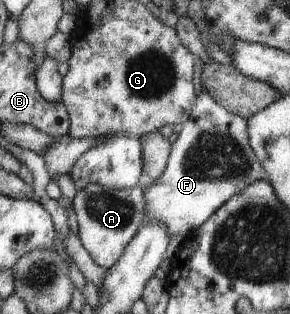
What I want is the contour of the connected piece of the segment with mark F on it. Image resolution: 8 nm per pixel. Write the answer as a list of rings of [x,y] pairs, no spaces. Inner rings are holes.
[[[200,87],[192,117],[182,124],[182,130],[171,147],[165,173],[145,190],[145,220],[156,218],[162,222],[166,230],[170,230],[170,237],[188,237],[234,194],[263,180],[265,168],[249,143],[246,119],[225,110],[206,88]]]

